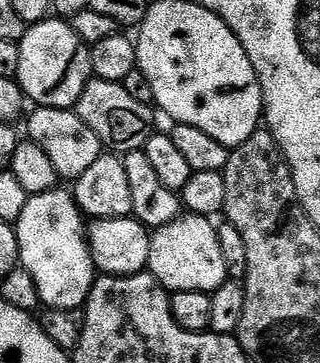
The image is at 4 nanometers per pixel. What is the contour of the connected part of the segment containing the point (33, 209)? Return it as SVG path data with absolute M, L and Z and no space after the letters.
M55 189L27 198L24 213L20 213L16 224L18 262L21 270L26 271L36 283L38 302L43 308L74 313L85 308L96 278L96 268L90 256L84 216L78 210L73 194L62 190Z

